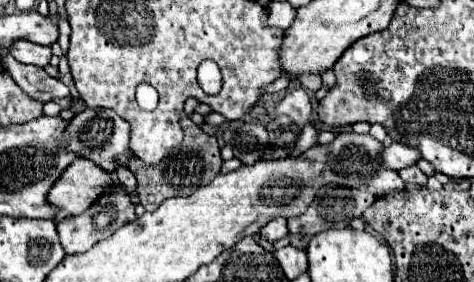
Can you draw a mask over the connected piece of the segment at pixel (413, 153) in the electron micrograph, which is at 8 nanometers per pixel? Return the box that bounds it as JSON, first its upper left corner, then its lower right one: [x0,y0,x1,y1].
[379,142,421,170]

